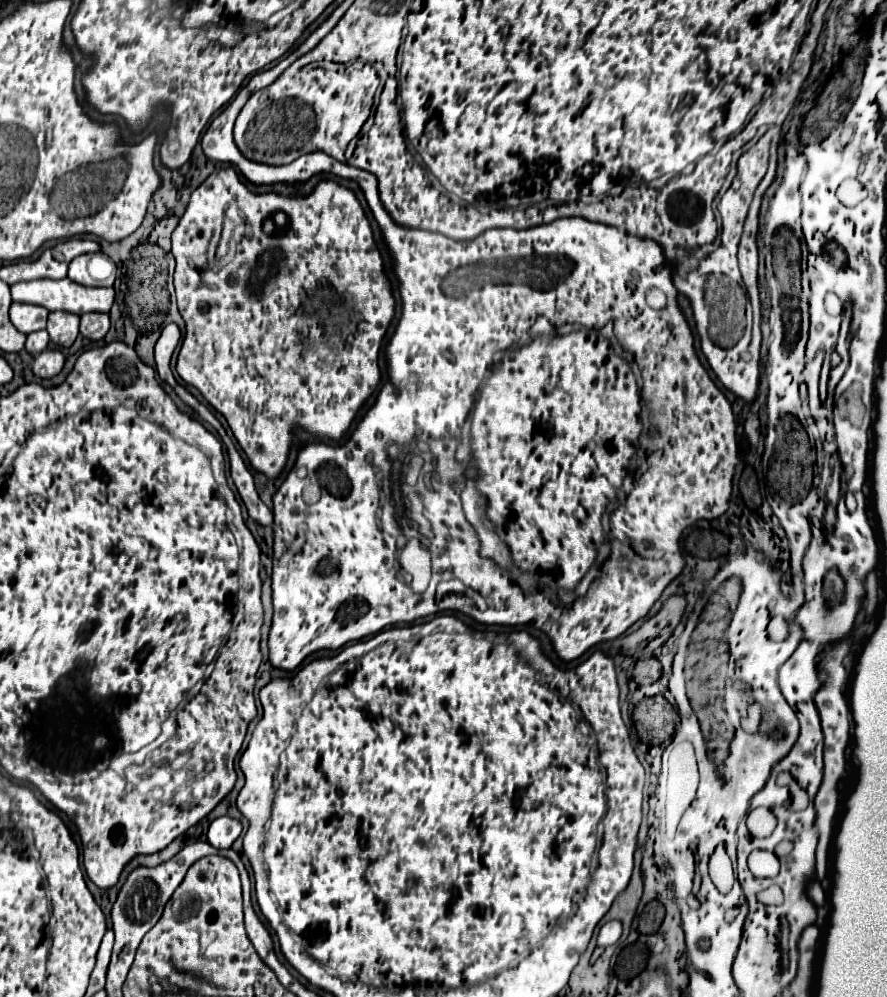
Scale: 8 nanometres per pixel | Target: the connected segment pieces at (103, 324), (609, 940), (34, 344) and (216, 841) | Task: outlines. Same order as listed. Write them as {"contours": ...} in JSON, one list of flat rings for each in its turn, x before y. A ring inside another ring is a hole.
{"contours":[[[86,314,80,316,80,334,88,340,102,340,110,328,108,314]],[[618,920,606,922,598,932,598,946,606,948,606,946,616,944,620,940,620,934,622,934,622,924]],[[38,330,34,334,28,334,26,350,30,354,40,354,42,350,46,350,46,346,48,346,48,332,46,330]],[[222,816,222,818,216,818,210,828,208,828,208,842,214,846,214,848,230,848,232,842,240,836,242,832,242,824,230,816]]]}

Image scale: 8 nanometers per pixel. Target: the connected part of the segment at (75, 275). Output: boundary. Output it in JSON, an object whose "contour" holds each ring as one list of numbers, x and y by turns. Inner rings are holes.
{"contour":[[82,254,78,256,74,262,70,262,70,268,68,268,68,278,78,282,78,284,84,284,84,286,112,286,114,278,108,278,106,282,98,282,94,278,90,278,88,270,86,270,86,264,90,260,92,254]]}

